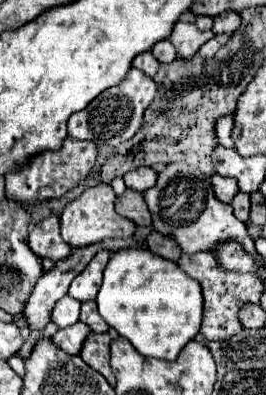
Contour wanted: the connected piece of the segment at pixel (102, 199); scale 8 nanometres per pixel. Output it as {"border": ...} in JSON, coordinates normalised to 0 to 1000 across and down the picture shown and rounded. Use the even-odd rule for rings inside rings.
{"border":[[[372,463],[342,478],[327,478],[297,504],[267,509],[237,529],[237,539],[229,539],[229,600],[282,630],[372,615],[372,610],[410,605],[410,600],[492,600],[508,585],[508,570],[485,554],[440,544],[440,534],[425,529],[425,514],[432,514],[432,489],[425,489],[417,468]]]}

